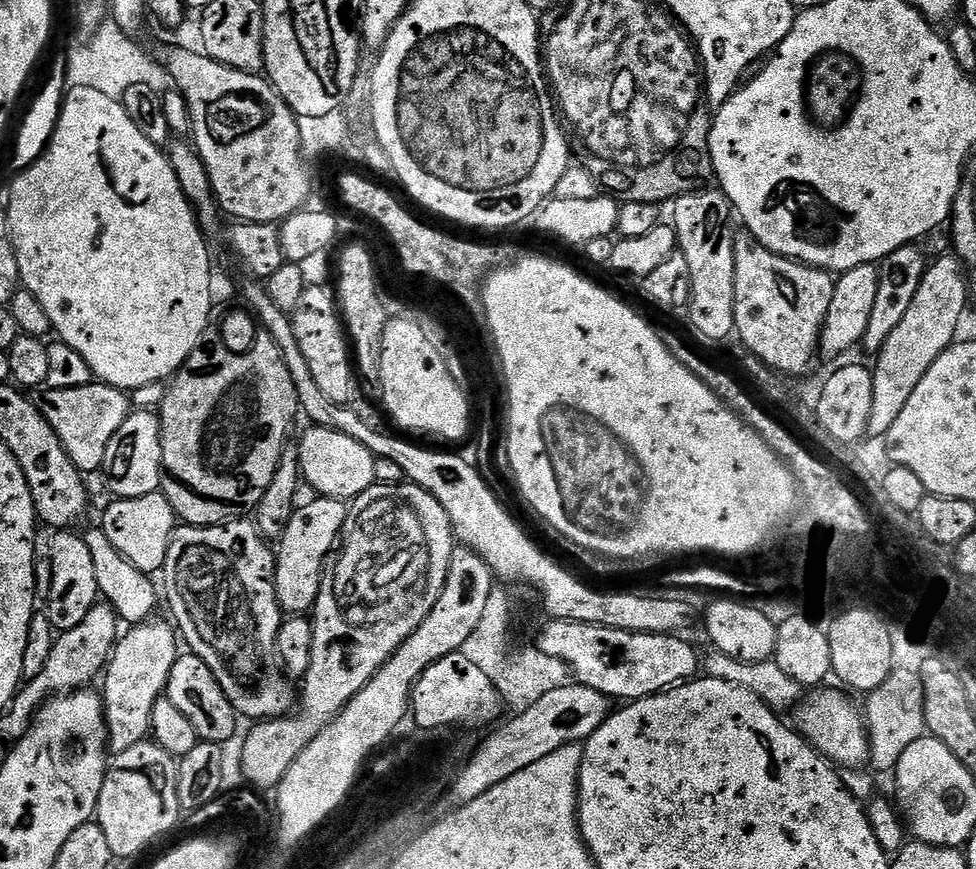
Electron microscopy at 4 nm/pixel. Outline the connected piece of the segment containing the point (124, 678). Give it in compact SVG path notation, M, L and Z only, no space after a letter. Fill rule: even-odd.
M157 618L149 619L147 622L142 624L137 624L135 626L129 627L126 631L128 631L125 635L124 633L117 639L116 647L112 651L112 655L109 659L109 662L106 666L104 672L104 688L102 687L102 699L104 702L104 713L107 718L107 730L109 736L109 749L113 753L117 752L125 752L130 748L130 746L134 746L135 744L143 744L145 741L149 739L151 730L152 730L152 707L154 706L154 702L158 702L158 698L160 696L165 695L166 689L168 687L168 675L170 674L170 670L174 666L174 662L176 661L176 657L178 655L178 649L176 649L176 640L178 644L178 632L175 627L171 623L163 624L162 621L156 620Z

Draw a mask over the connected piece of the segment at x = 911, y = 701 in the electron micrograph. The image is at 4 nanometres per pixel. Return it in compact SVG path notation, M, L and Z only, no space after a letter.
M897 667L873 692L867 693L868 705L862 712L868 725L868 741L872 747L873 765L880 768L895 769L902 750L910 746L920 736L925 735L924 727L924 687L915 671Z

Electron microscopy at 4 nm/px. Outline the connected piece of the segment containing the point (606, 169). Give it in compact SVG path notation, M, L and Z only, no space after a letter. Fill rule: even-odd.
M707 107L695 108L688 119L688 128L680 138L680 145L673 152L666 153L658 162L654 162L654 166L621 168L609 164L607 160L595 158L589 159L586 166L596 179L597 185L621 205L648 203L664 206L664 203L667 205L669 202L675 202L679 196L705 191L713 183L716 174L708 145L708 132L712 128L713 119L713 113Z

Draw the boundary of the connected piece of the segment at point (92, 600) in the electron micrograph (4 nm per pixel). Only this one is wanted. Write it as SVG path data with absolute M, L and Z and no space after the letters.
M72 530L52 532L50 542L50 562L52 563L52 585L46 598L46 615L57 633L69 632L90 614L98 602L98 578L94 578L94 558L90 558L90 546L86 546L83 535Z

